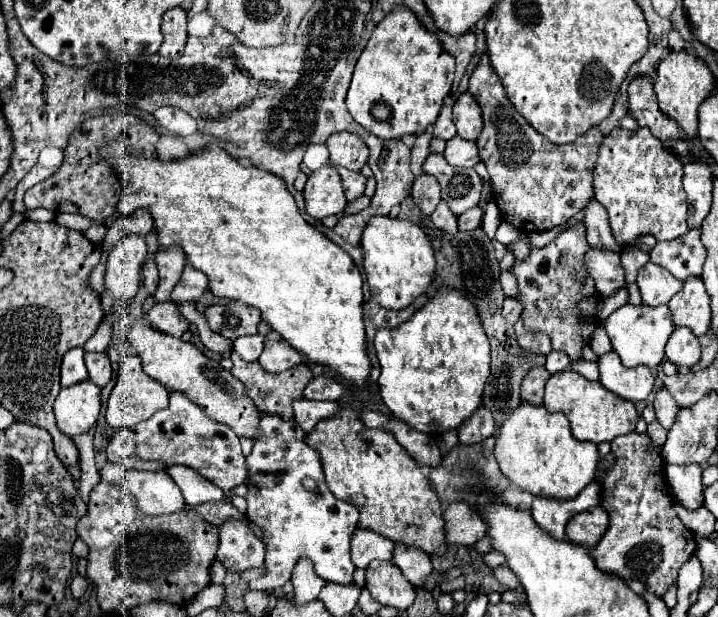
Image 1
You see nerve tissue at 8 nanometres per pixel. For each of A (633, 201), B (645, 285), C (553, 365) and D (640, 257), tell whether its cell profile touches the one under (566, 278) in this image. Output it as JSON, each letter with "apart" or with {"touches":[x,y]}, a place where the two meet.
{"A":"apart","B":"apart","C":{"touches":[563,353]},"D":"apart"}

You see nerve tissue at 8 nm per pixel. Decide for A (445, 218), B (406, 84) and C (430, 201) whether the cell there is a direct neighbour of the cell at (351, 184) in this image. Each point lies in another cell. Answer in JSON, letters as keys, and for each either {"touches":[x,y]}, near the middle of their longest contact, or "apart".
{"A":"apart","B":"apart","C":"apart"}

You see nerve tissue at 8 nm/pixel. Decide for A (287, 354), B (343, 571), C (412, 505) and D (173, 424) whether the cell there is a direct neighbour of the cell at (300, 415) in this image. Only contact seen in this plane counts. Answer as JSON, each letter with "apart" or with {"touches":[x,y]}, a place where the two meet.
{"A":"apart","B":{"touches":[300,426]},"C":{"touches":[322,419]},"D":"apart"}

